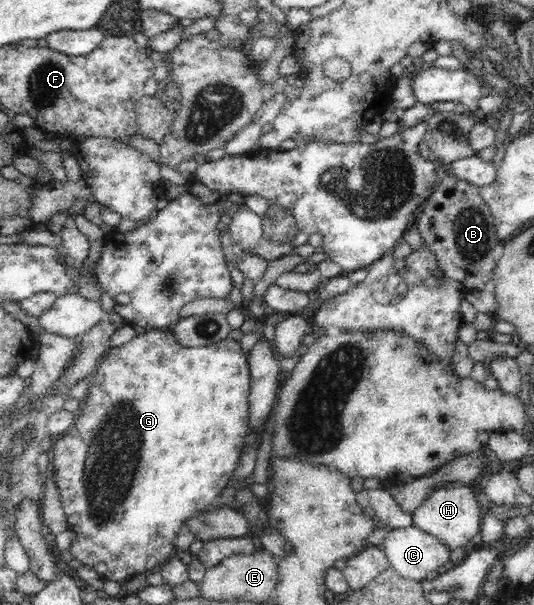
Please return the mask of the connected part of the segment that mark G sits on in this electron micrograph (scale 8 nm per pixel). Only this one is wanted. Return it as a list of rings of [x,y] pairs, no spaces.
[[[170,329],[141,330],[127,343],[110,348],[105,353],[103,363],[99,364],[93,377],[90,378],[88,394],[85,403],[81,405],[76,423],[57,440],[53,447],[53,459],[49,470],[54,470],[54,484],[59,491],[60,500],[66,515],[69,530],[73,532],[70,553],[100,575],[103,580],[123,583],[137,575],[150,573],[153,567],[167,561],[175,553],[177,547],[173,544],[175,535],[183,531],[182,522],[191,514],[211,506],[240,462],[241,454],[249,436],[249,394],[250,365],[243,353],[240,342],[231,338],[213,342],[211,345],[191,346],[181,345]]]

